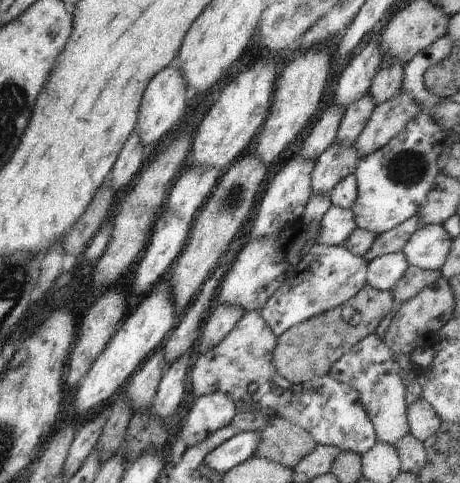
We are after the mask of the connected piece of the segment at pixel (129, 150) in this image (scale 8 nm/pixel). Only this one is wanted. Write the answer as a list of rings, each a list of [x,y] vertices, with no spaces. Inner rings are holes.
[[[134,131],[123,145],[119,158],[113,166],[111,180],[109,180],[111,188],[117,191],[119,188],[127,186],[131,182],[131,178],[140,172],[144,160],[143,151],[145,151],[145,146],[143,146],[139,134]]]

